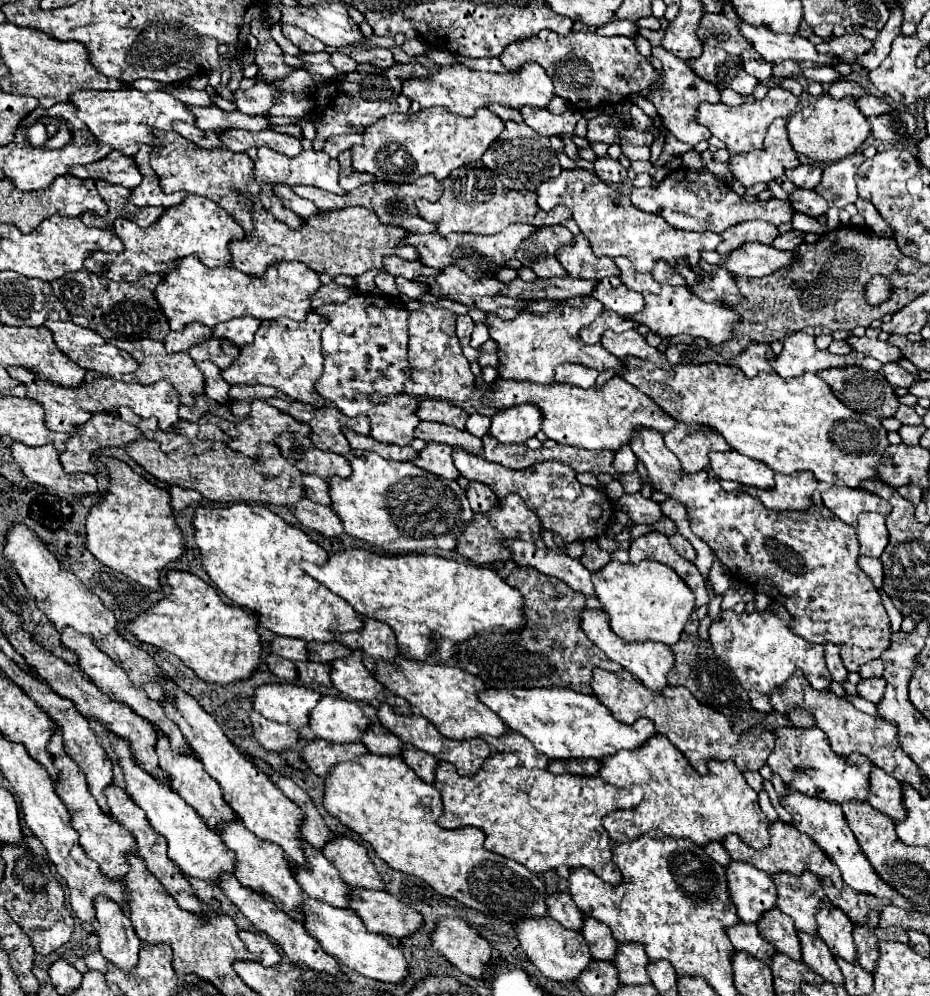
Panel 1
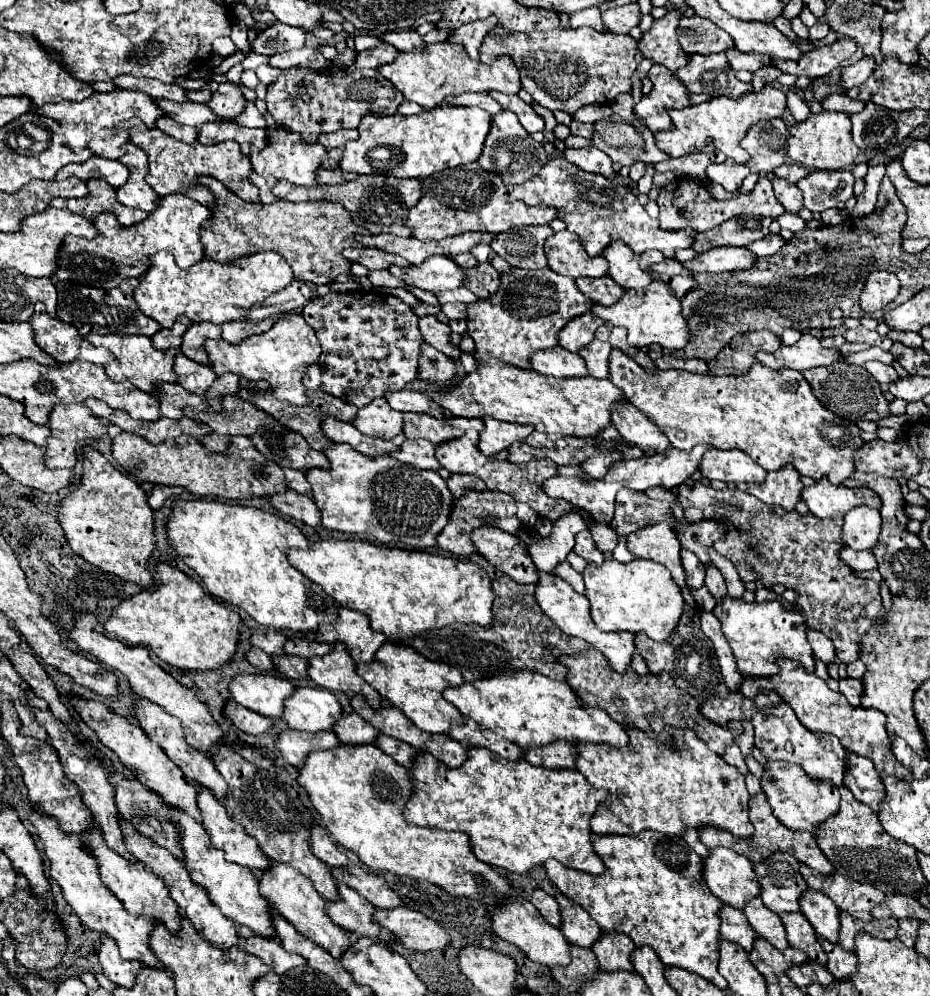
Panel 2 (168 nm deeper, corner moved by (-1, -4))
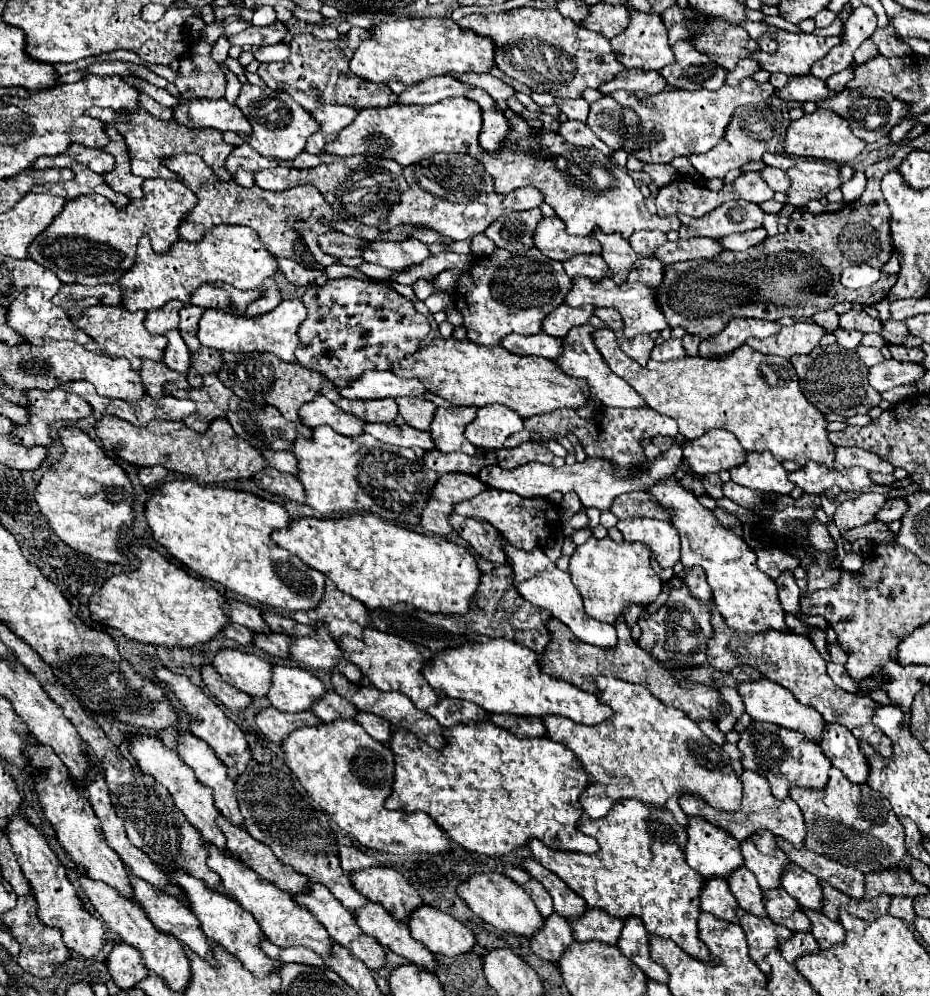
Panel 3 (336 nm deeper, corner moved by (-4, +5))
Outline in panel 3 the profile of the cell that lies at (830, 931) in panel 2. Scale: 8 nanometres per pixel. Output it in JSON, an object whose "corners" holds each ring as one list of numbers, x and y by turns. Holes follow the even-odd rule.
{"corners":[[788,863,782,875,782,887,794,897,802,907,820,911,822,907,822,889,818,885,818,879,804,871,802,867]]}

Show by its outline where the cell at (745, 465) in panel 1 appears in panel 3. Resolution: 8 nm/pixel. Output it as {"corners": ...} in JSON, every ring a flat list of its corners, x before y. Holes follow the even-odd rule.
{"corners":[[724,429,706,431,700,439,682,441,684,461,702,475,718,473,722,469,730,471,732,467,744,463,746,451,740,447,740,441]]}

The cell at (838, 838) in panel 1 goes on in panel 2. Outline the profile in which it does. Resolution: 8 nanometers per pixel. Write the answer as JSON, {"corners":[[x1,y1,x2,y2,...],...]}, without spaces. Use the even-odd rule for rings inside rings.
{"corners":[[769,762,769,768,765,768,765,776,761,778,761,788,767,794,767,800,773,808,773,814,779,818,781,824,785,824,791,830,807,830,811,834,817,834,817,828,829,816,837,814,839,808,839,792,829,782,815,782,811,780,801,768,787,762]]}

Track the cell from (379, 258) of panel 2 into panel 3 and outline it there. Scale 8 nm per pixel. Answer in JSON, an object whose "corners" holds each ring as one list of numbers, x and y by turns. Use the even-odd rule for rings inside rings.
{"corners":[[328,231,318,235,318,245,324,253,332,257,360,257,360,245,366,243,360,237,350,237,338,231]]}

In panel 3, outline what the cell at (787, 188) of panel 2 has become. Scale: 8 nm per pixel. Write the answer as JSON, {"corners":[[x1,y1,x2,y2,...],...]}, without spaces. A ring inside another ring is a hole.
{"corners":[[764,167,760,171,762,179,768,183,768,187,772,187,772,191,782,191,786,193,790,187,790,181,786,177,786,173,782,169,774,169,774,167]]}

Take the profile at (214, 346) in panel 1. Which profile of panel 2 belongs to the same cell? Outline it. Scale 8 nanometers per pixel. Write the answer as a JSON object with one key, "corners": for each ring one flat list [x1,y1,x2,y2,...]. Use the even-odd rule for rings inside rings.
{"corners":[[193,324,185,336,183,336,183,344,181,344,181,352,199,364,209,364,209,356,205,354,205,340,221,340,221,326,219,324]]}

